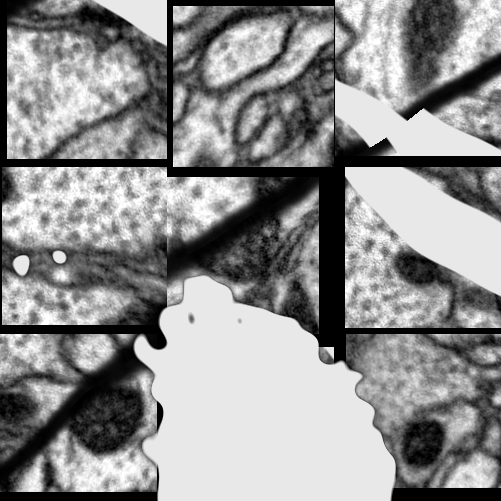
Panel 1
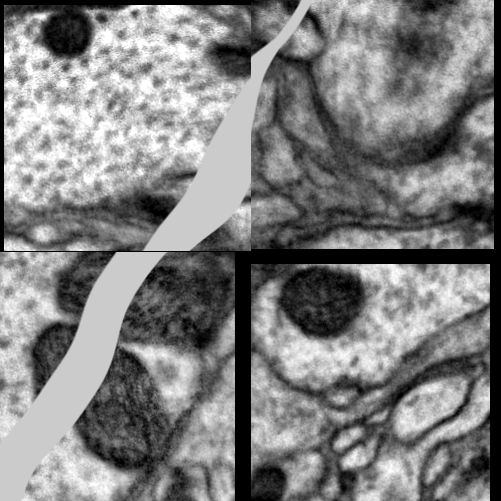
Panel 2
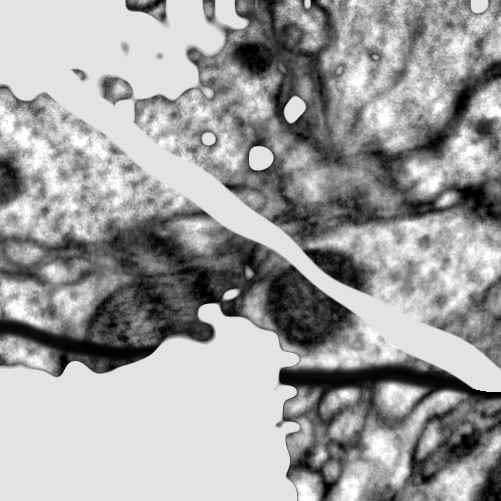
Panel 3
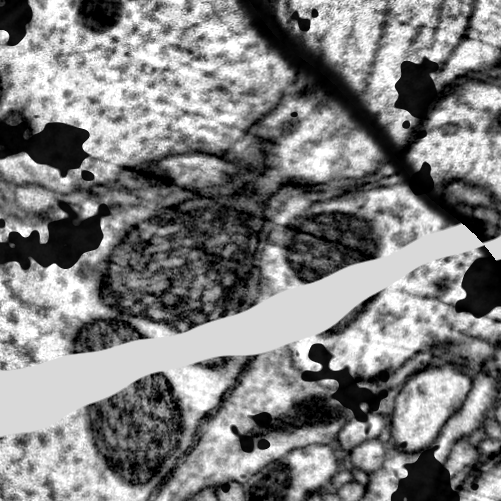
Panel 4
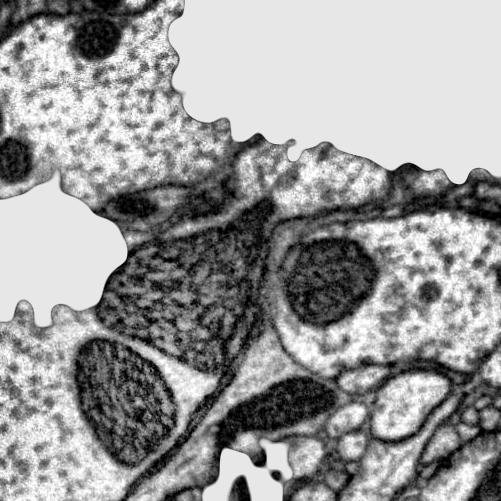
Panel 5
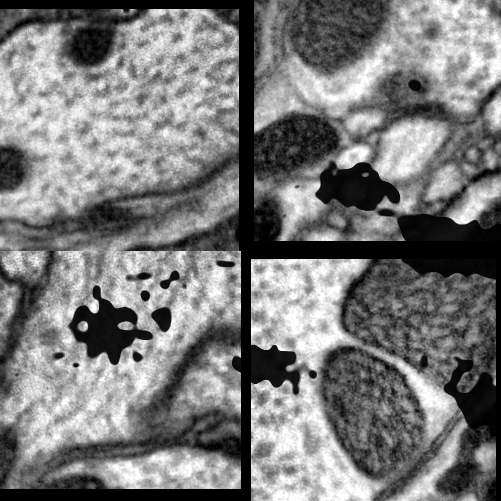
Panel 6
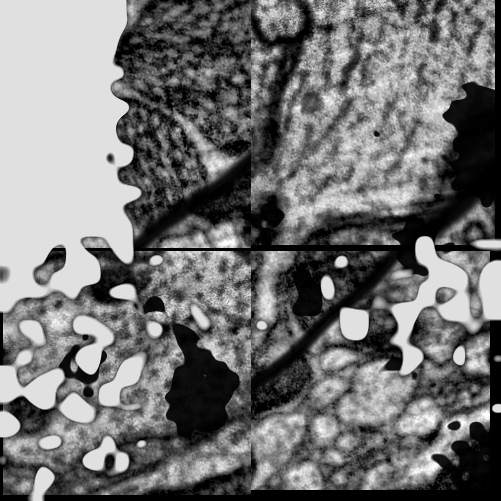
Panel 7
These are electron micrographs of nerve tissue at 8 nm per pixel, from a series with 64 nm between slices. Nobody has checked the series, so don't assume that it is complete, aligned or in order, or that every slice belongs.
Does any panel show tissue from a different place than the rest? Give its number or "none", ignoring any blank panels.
none

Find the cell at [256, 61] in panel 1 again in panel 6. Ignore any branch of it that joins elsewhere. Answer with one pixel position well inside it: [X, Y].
[408, 149]

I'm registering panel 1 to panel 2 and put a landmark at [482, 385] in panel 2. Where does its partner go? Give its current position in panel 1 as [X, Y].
[299, 32]

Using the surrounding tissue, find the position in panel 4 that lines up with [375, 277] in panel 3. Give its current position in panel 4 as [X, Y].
[379, 239]

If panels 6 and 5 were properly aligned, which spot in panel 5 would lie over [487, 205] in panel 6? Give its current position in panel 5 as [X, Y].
[484, 465]

